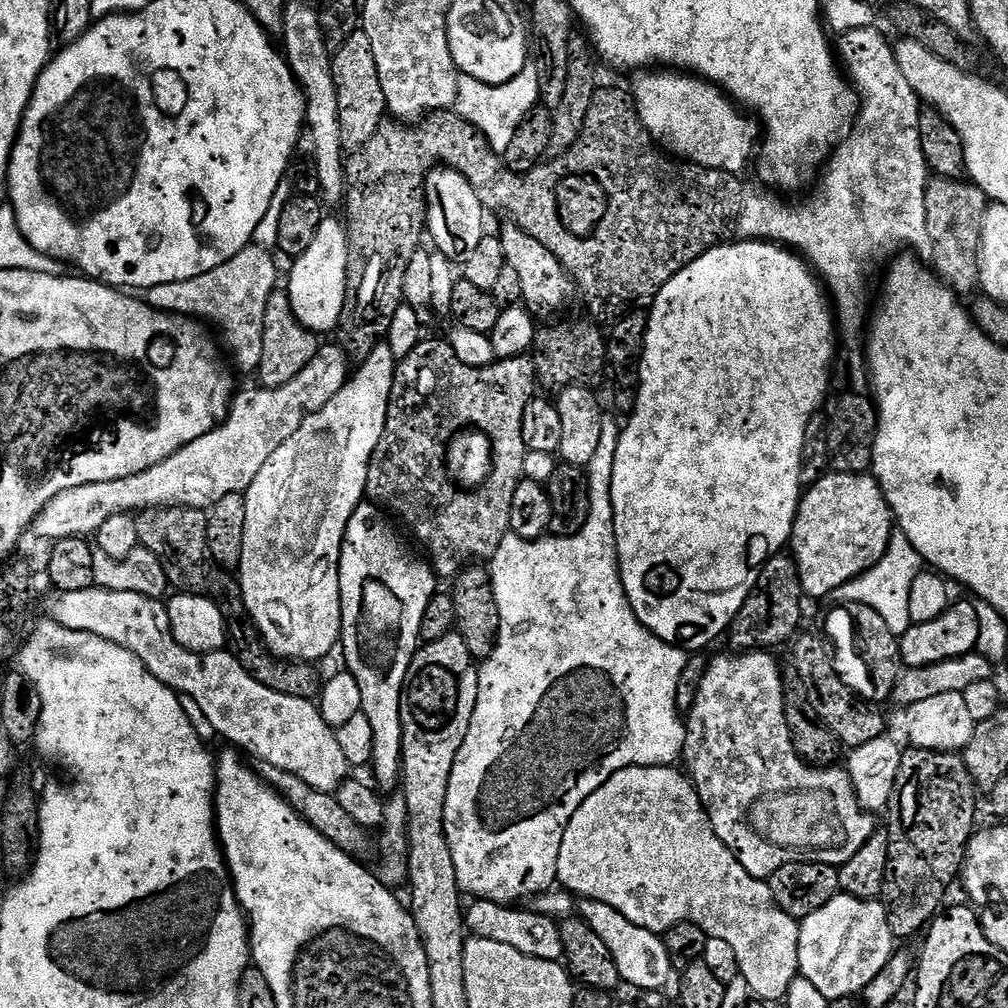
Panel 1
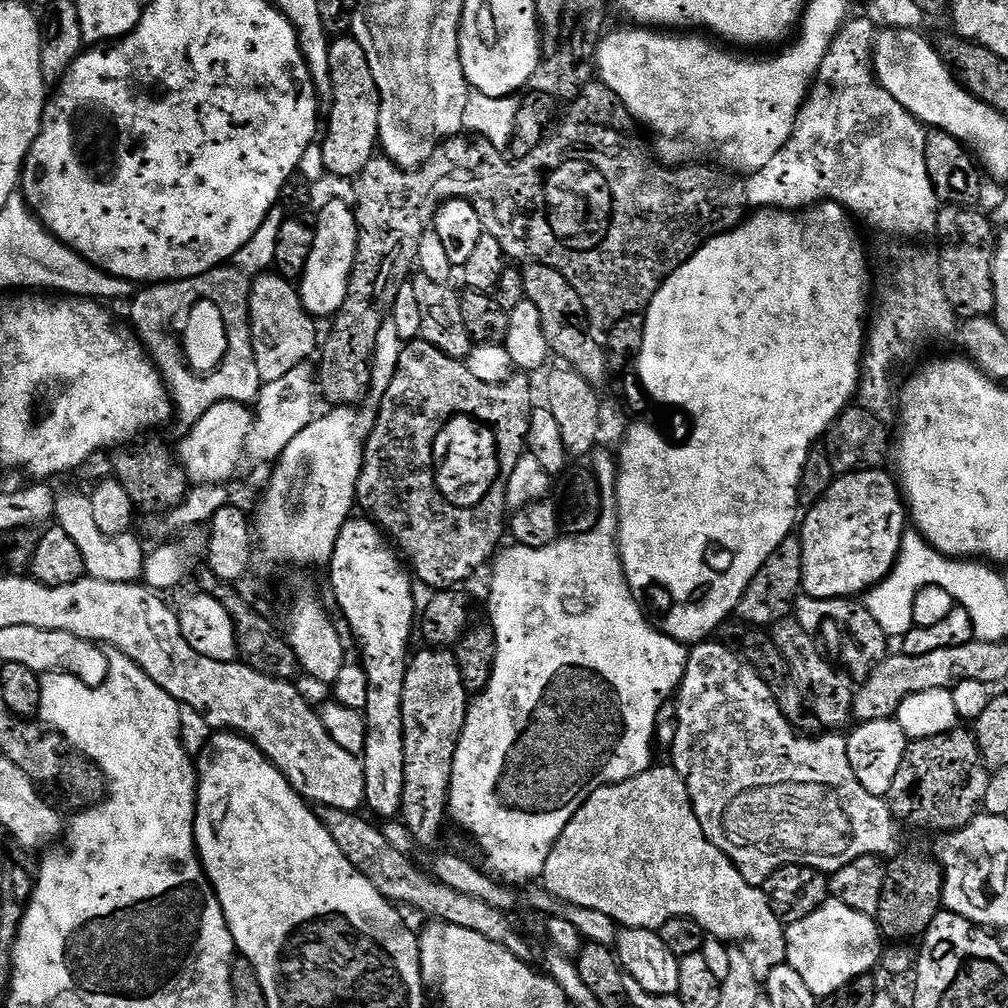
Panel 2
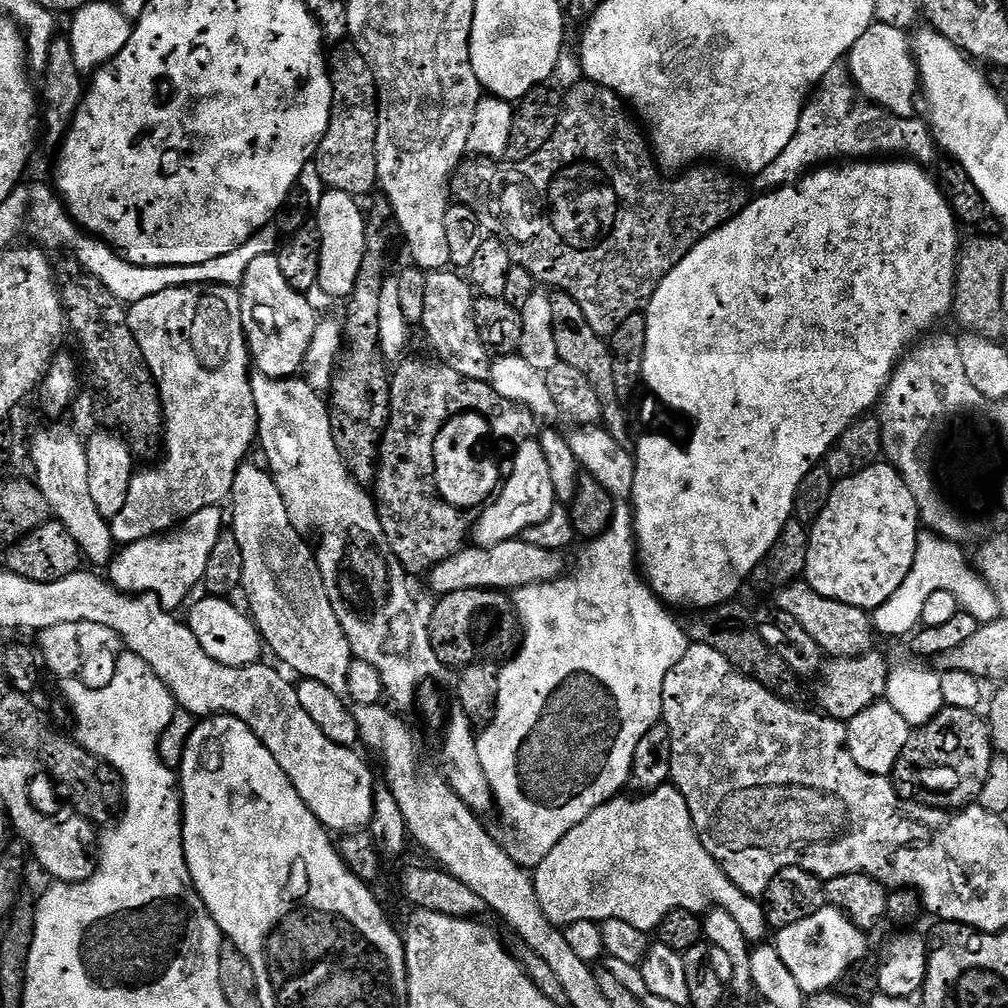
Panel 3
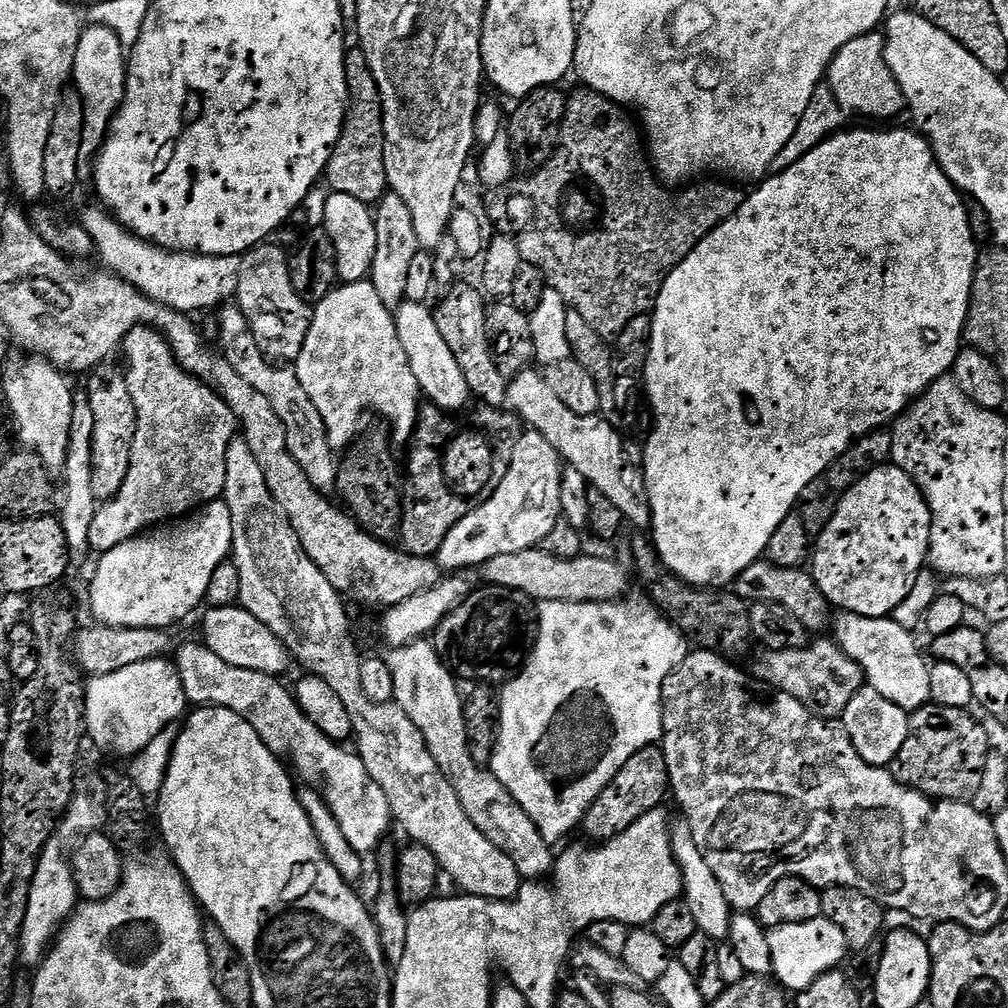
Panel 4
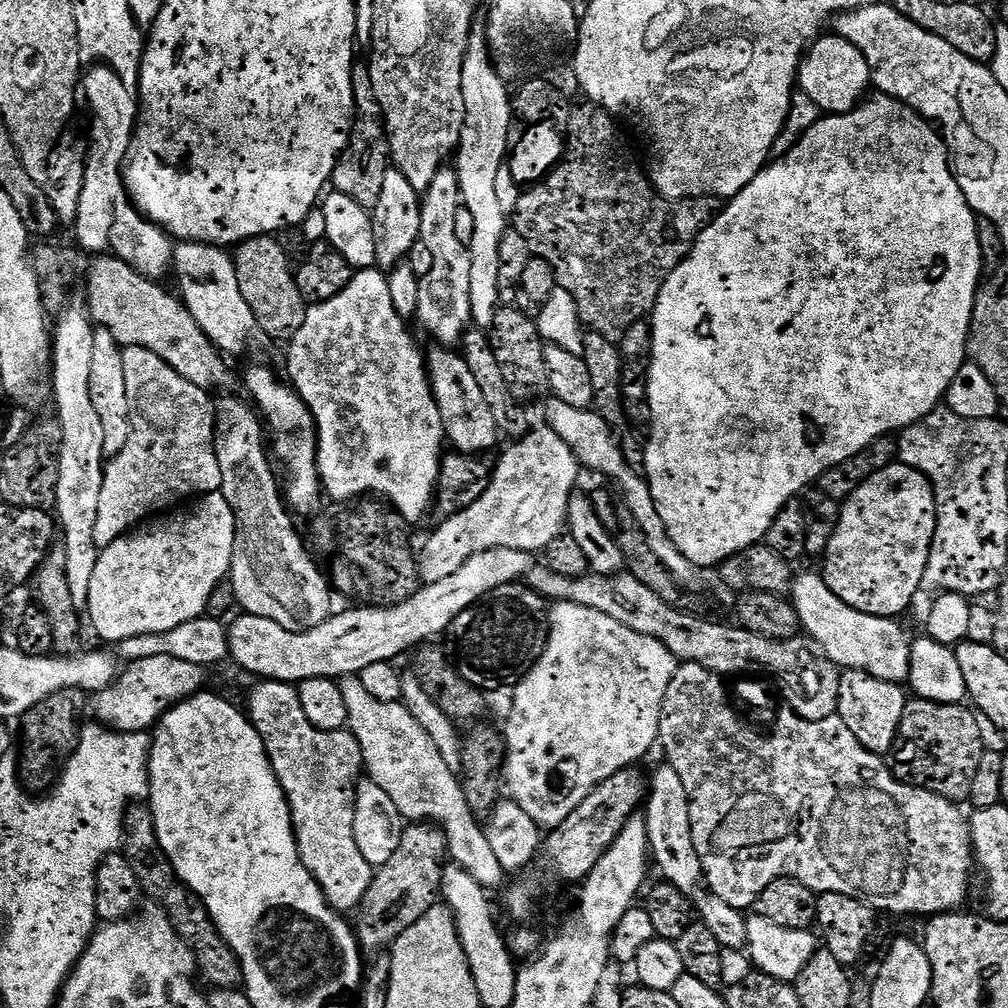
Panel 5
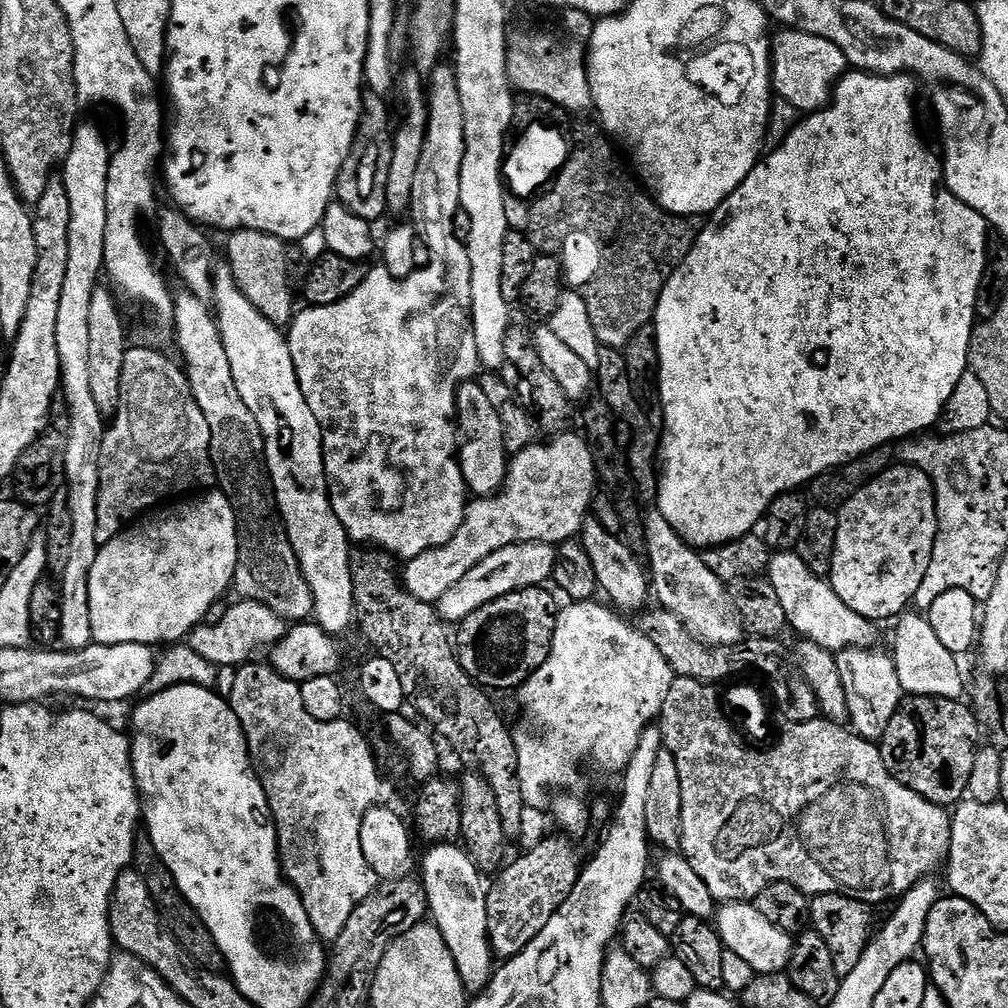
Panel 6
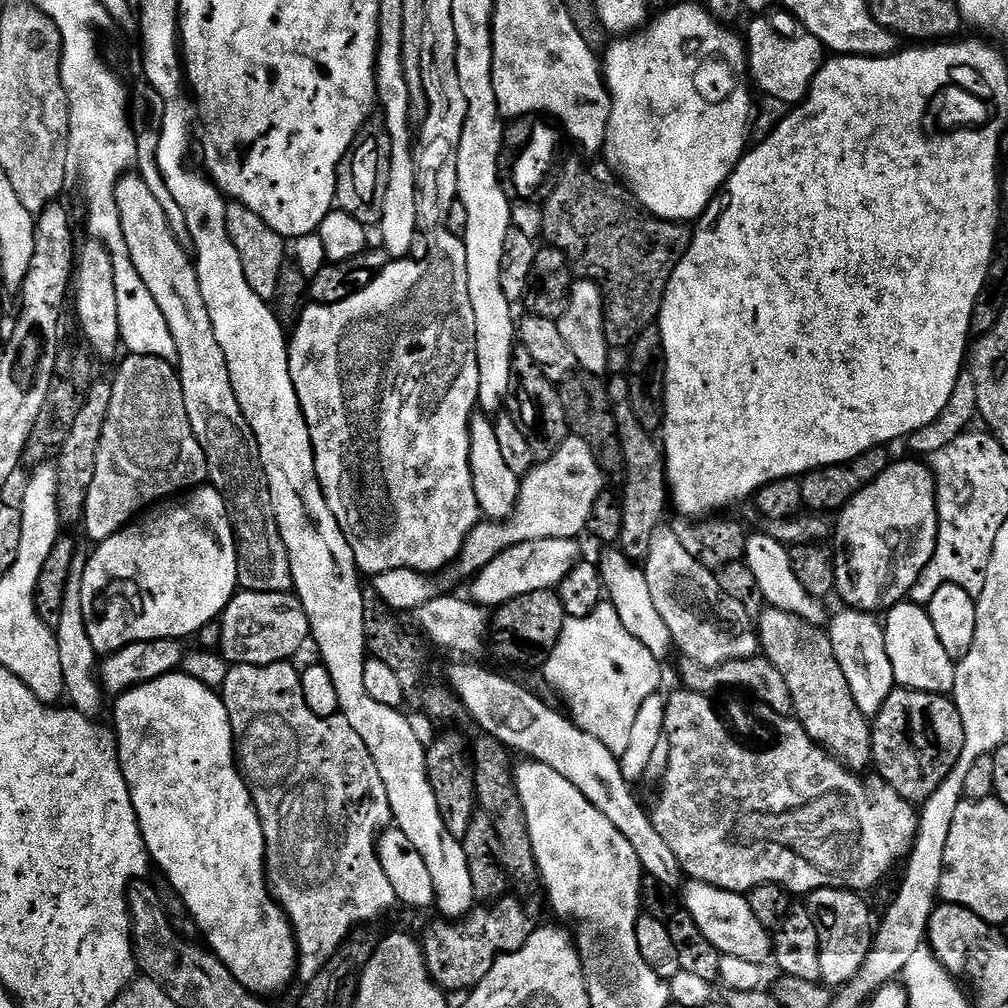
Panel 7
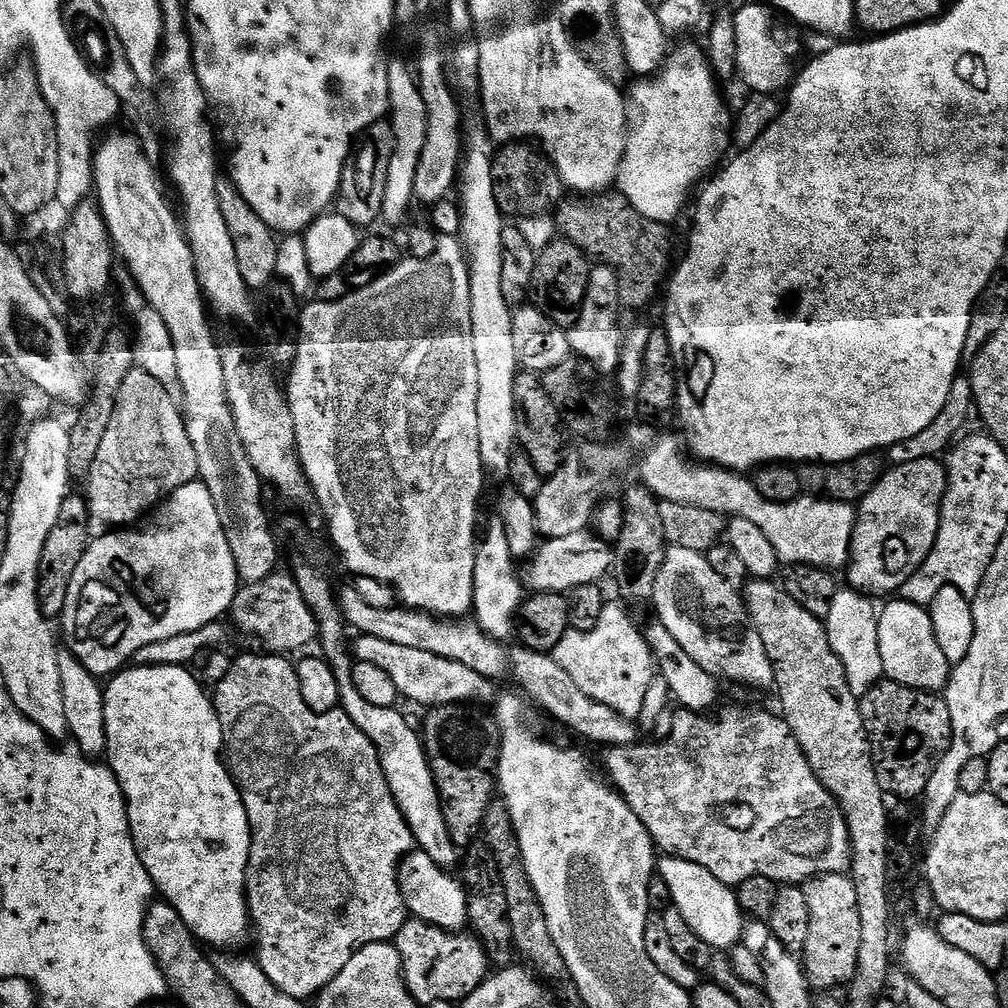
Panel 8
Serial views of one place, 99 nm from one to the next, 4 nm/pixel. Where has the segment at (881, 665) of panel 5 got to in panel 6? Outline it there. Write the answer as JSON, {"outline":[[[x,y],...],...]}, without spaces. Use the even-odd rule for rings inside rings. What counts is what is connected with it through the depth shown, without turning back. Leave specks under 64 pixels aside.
{"outline":[[[795,550],[775,553],[768,561],[766,578],[774,586],[774,591],[782,602],[782,610],[786,610],[788,628],[796,631],[797,637],[812,640],[833,654],[843,652],[846,648],[872,648],[875,645],[877,625],[873,621],[862,618],[862,614],[854,614],[854,610],[850,610],[850,606],[846,606],[846,602],[842,602],[842,598],[834,594],[831,583],[810,571],[806,562],[798,558]]]}

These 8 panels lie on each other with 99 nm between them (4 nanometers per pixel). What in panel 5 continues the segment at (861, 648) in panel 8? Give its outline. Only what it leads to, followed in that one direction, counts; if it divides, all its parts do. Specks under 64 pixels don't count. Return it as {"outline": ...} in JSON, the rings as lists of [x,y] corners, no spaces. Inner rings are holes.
{"outline":[[[848,670],[841,675],[838,715],[866,750],[877,754],[891,753],[904,713],[904,690],[899,684],[879,680],[865,672]]]}

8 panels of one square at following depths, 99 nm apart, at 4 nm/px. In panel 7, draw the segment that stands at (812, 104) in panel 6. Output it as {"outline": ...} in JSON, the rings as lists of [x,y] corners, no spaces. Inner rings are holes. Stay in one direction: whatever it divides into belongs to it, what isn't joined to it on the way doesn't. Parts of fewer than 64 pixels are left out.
{"outline":[[[756,18],[746,31],[751,79],[764,96],[773,96],[784,104],[795,106],[807,100],[808,93],[812,91],[812,84],[826,63],[826,49],[818,38],[807,34],[787,40],[782,33],[776,32],[770,21],[760,19],[764,18]]]}

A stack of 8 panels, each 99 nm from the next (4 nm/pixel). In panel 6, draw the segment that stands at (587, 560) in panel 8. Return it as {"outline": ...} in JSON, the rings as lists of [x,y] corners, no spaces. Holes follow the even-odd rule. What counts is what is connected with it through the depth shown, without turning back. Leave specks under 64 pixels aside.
{"outline":[[[511,544],[490,554],[490,558],[482,558],[482,562],[462,578],[462,582],[454,582],[454,586],[442,594],[438,602],[441,621],[459,625],[460,621],[474,614],[474,610],[486,606],[486,602],[494,602],[494,598],[502,598],[514,590],[547,585],[552,579],[555,561],[556,548],[551,544]]]}

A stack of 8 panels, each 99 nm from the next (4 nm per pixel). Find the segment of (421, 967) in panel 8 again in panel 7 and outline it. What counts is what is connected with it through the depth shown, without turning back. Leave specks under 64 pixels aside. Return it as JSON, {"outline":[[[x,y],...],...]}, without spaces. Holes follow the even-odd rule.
{"outline":[[[505,894],[502,899],[487,906],[473,907],[459,922],[432,924],[422,935],[424,961],[433,983],[445,993],[453,994],[459,988],[476,988],[490,974],[494,962],[506,954],[514,954],[526,946],[530,934],[538,927],[536,916],[528,904],[523,904],[513,894]]]}

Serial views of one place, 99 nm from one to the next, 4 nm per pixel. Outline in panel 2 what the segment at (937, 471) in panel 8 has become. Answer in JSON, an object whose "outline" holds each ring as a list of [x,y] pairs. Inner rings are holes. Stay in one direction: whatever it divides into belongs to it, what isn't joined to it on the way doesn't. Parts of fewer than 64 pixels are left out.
{"outline":[[[868,468],[865,472],[837,475],[824,497],[803,513],[798,535],[802,542],[802,592],[805,597],[813,596],[821,602],[859,597],[884,580],[896,564],[906,531],[906,501],[897,477],[884,471]]]}

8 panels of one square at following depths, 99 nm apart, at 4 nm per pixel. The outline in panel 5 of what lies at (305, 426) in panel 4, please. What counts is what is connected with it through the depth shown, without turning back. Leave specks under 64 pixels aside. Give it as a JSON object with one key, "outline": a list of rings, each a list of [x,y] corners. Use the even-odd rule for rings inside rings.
{"outline":[[[180,242],[172,250],[172,268],[180,279],[180,299],[190,314],[194,314],[194,322],[202,326],[202,334],[206,334],[221,353],[229,357],[240,356],[244,352],[244,344],[248,348],[260,348],[266,344],[258,318],[254,318],[254,310],[250,310],[246,298],[242,298],[236,261],[231,251],[214,244]]]}

